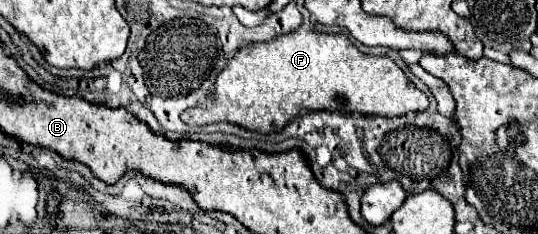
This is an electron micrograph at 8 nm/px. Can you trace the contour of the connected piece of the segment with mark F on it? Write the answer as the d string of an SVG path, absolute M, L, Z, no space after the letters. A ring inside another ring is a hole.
M300 27L272 41L252 43L240 49L220 71L214 83L214 95L202 107L184 111L182 121L188 125L230 121L252 131L272 133L280 131L302 109L396 117L410 111L418 113L426 107L428 97L406 79L390 57L360 53L344 33L328 35ZM338 83L340 101L330 101L328 95L338 91Z

